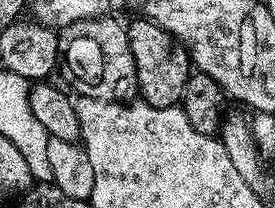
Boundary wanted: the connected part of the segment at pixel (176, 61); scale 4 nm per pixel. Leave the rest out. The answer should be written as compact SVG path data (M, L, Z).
M137 16L133 23L127 26L135 83L141 89L140 97L149 106L176 106L184 96L184 86L191 75L191 63L185 47L177 39L155 24L150 18Z

